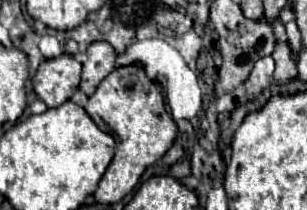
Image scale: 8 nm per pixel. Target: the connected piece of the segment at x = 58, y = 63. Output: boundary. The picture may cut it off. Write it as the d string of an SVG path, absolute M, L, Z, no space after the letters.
M62 54L40 64L38 72L32 78L32 86L38 98L44 100L48 108L56 108L70 100L70 96L78 88L80 70L82 64L74 56Z

